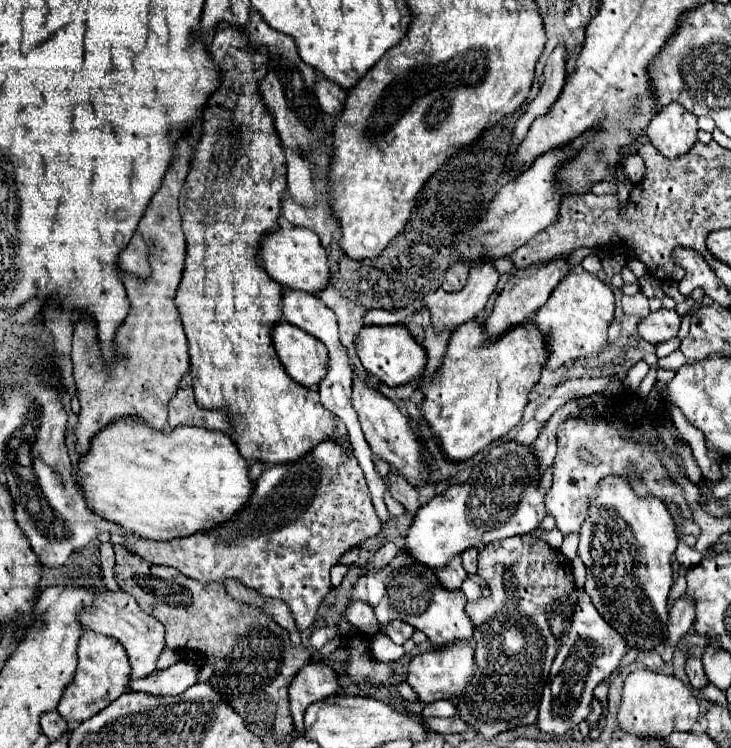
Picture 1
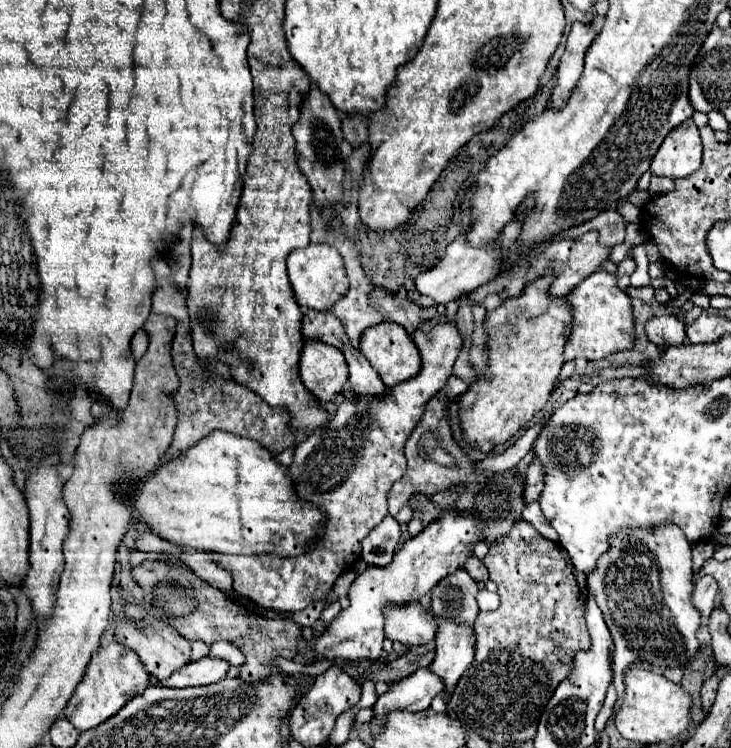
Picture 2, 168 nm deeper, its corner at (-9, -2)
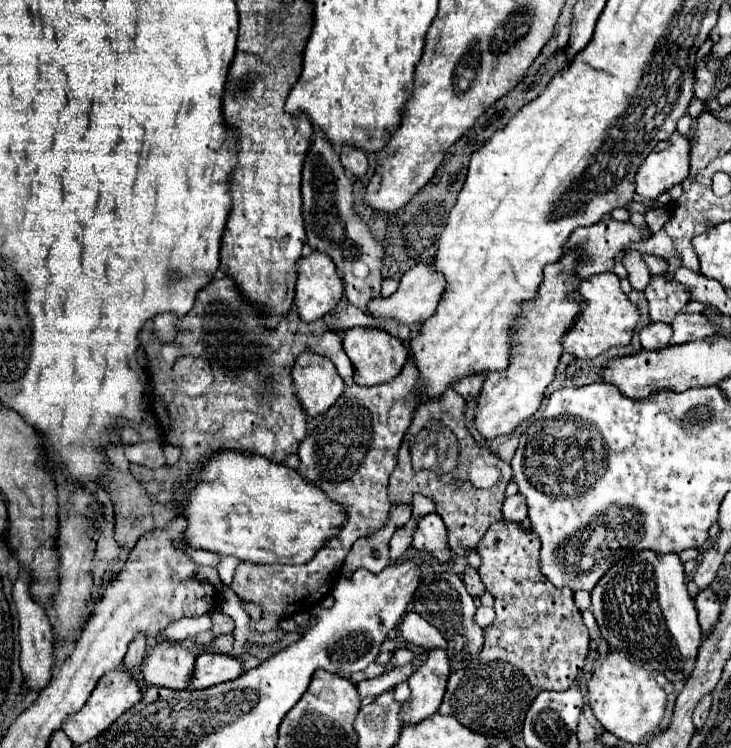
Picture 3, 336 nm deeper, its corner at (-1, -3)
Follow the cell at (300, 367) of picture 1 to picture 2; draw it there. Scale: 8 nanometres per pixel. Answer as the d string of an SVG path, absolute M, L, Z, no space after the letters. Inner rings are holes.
M319 340L305 342L299 360L299 376L317 400L327 402L333 394L339 394L347 384L347 374L349 372L341 350Z

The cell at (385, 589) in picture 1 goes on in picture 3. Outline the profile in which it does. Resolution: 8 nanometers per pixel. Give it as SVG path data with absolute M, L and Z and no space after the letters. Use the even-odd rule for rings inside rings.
M441 649L429 651L427 661L407 681L411 689L411 699L401 705L403 727L421 723L429 715L437 713L447 685L447 677L449 677L447 653Z

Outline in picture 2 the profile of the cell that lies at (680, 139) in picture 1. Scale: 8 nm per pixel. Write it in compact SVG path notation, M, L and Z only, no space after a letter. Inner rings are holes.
M687 118L665 136L651 162L651 172L667 178L683 178L701 166L701 156L703 144L699 138L699 128L693 118Z

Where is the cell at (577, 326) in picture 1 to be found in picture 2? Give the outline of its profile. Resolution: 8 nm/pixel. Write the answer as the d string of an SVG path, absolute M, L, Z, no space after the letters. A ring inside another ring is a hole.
M599 270L587 276L585 282L575 286L567 294L567 304L573 314L573 332L565 342L565 352L563 352L565 362L575 358L601 360L633 346L635 330L633 330L631 298L617 286L615 274Z

